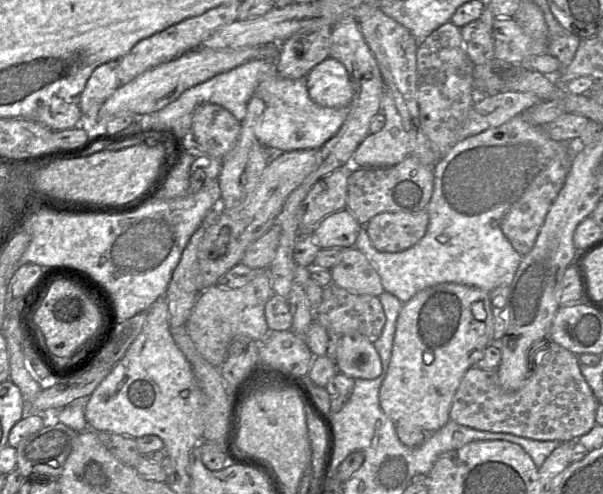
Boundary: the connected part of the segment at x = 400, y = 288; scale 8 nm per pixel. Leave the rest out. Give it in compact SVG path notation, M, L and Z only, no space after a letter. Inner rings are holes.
M525 115L514 116L512 119L498 127L489 128L485 131L482 131L481 133L467 137L461 141L457 141L456 144L448 151L448 153L441 157L432 168L434 174L434 189L431 199L426 207L426 211L429 215L429 223L423 238L414 246L397 253L380 252L372 245L365 226L362 226L354 247L363 255L365 255L365 257L372 264L380 277L384 291L397 297L403 304L408 302L418 292L441 283L457 283L461 285L473 286L486 290L489 293L496 287L510 286L523 256L521 256L513 248L512 244L505 237L501 229L501 221L510 207L521 197L535 177L556 155L556 153L559 151L559 148L561 147L561 144L565 143L571 143L571 140L551 139L543 132L543 128L541 126L534 125L526 120Z

